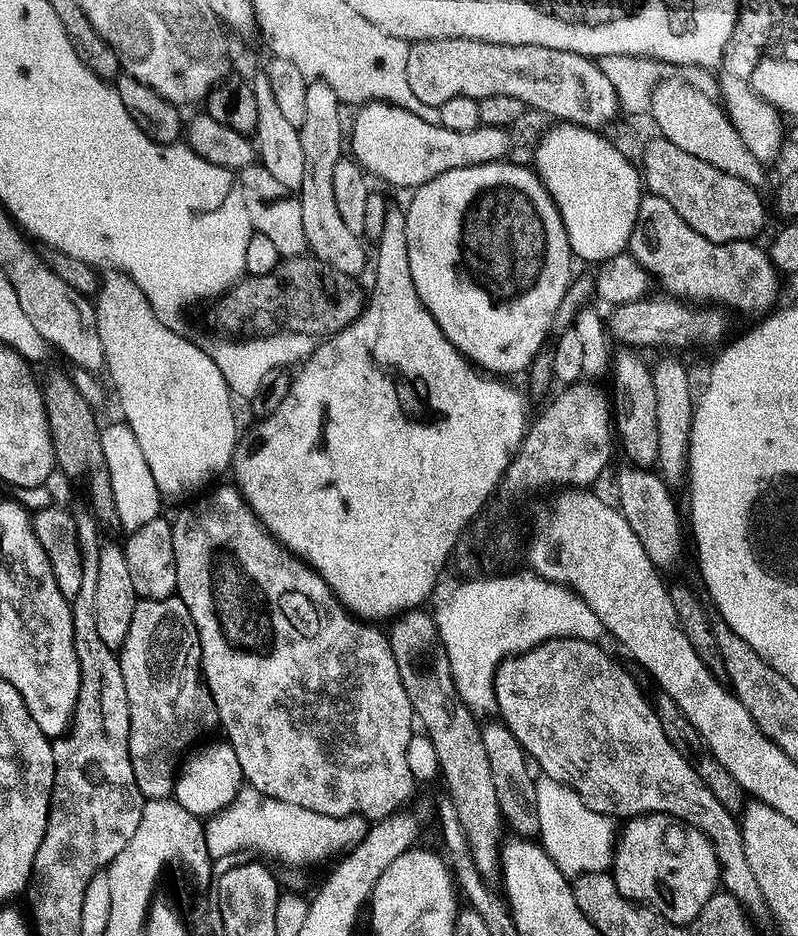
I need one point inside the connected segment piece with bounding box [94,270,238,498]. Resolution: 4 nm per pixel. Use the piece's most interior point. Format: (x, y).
(175, 401)

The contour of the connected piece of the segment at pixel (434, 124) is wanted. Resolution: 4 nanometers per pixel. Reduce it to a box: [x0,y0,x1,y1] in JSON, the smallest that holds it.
[351,100,512,190]

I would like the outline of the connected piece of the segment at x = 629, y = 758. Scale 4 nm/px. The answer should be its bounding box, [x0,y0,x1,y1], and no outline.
[493,636,761,905]

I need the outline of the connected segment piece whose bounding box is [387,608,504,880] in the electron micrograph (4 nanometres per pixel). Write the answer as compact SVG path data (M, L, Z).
M415 608L399 613L391 621L393 624L388 629L387 637L413 715L419 725L421 722L421 729L434 744L439 773L446 786L445 793L454 802L474 863L483 876L490 880L499 873L504 831L494 782L491 781L490 762L487 761L486 748L482 744L479 721L457 692L449 656L437 632L436 619L424 610Z

